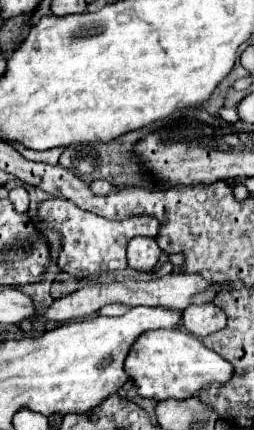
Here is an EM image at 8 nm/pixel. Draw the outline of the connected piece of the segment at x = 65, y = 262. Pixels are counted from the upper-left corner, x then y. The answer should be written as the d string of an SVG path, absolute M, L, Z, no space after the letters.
M50 199L40 205L40 219L44 219L50 227L62 233L64 247L58 257L58 265L62 271L70 273L72 277L90 277L102 271L120 271L126 269L126 245L132 237L146 235L156 237L158 233L158 219L154 217L130 217L124 221L108 221L98 217L96 213L78 209L68 199Z

